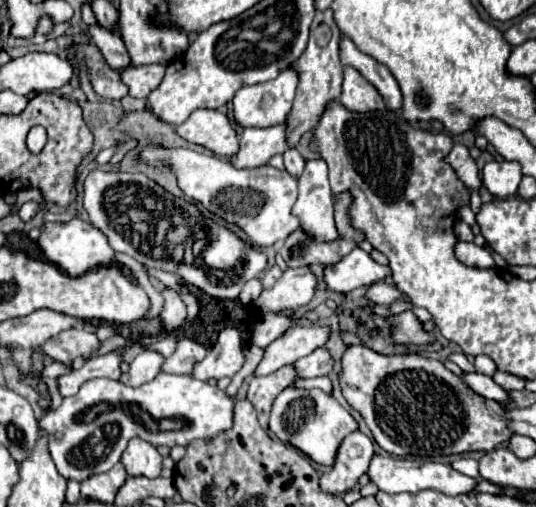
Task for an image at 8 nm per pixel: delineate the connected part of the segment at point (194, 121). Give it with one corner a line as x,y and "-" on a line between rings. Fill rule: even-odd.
196,110
184,124
176,126
176,132
184,140
200,144
218,156
232,158
240,148
232,120
218,110

